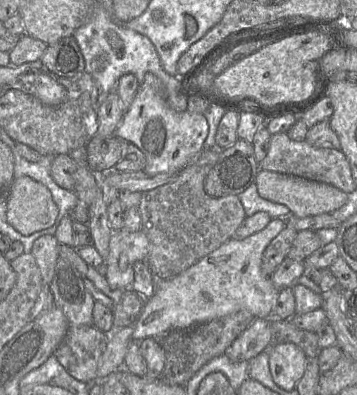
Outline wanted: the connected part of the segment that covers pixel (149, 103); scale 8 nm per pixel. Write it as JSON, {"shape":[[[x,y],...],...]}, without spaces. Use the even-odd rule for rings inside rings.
{"shape":[[[146,73],[130,108],[116,129],[115,136],[136,145],[145,154],[144,172],[153,176],[160,173],[177,174],[187,167],[204,149],[208,130],[208,122],[203,114],[172,109],[165,101],[162,80],[153,73]]]}

